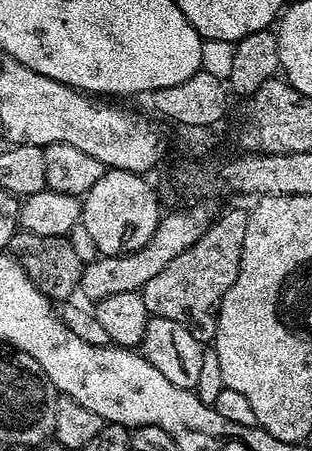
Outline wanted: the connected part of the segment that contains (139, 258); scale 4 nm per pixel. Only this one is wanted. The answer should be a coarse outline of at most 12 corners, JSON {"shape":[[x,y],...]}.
{"shape":[[206,207],[165,212],[148,245],[82,269],[90,301],[142,287],[210,228]]}

